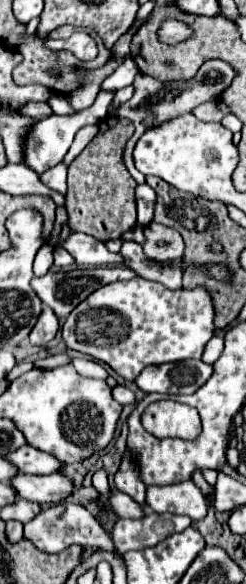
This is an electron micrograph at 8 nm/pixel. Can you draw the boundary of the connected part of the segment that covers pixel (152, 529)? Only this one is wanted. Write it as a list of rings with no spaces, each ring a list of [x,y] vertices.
[[[151,513],[141,521],[119,519],[111,531],[111,539],[119,553],[129,549],[145,549],[163,541],[165,537],[185,531],[191,525],[189,517],[179,517],[173,513]]]

